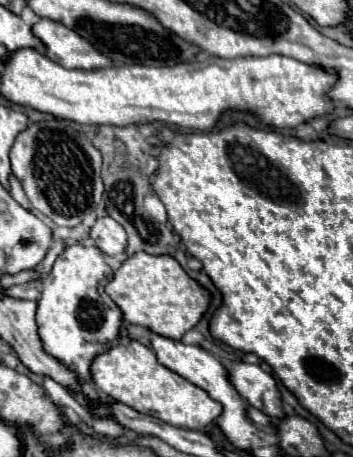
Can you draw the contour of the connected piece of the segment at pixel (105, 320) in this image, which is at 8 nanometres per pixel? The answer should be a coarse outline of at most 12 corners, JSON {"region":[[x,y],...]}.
{"region":[[66,246],[38,300],[44,350],[80,378],[118,344],[112,268]]}

